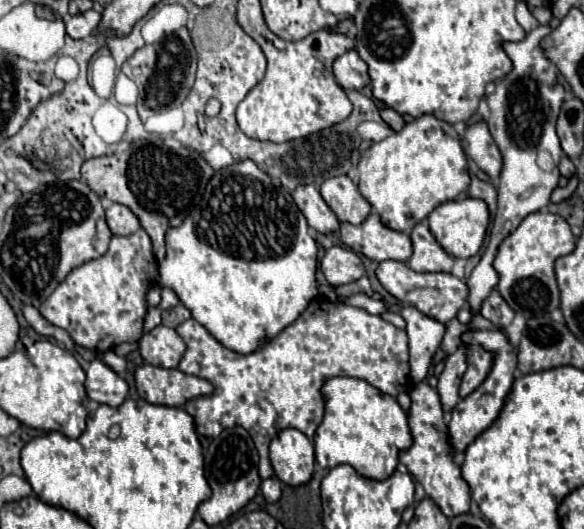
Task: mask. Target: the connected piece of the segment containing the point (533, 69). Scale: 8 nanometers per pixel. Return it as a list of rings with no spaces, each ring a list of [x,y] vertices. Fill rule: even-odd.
[[[537,26],[527,34],[521,42],[505,42],[503,48],[513,62],[513,72],[509,72],[503,80],[495,84],[495,90],[487,96],[487,104],[491,110],[489,130],[503,154],[503,172],[499,178],[499,210],[491,228],[491,240],[481,256],[481,262],[473,268],[473,274],[467,280],[469,286],[469,306],[471,314],[477,316],[481,312],[481,304],[489,298],[491,290],[499,284],[499,274],[493,268],[493,258],[497,254],[499,244],[521,224],[527,214],[539,212],[551,202],[551,192],[557,188],[559,170],[543,172],[537,162],[537,150],[547,150],[555,164],[559,164],[563,150],[559,146],[559,138],[555,132],[555,122],[559,118],[559,110],[563,106],[563,86],[557,80],[557,68],[547,60],[541,40],[551,34],[551,26]]]

